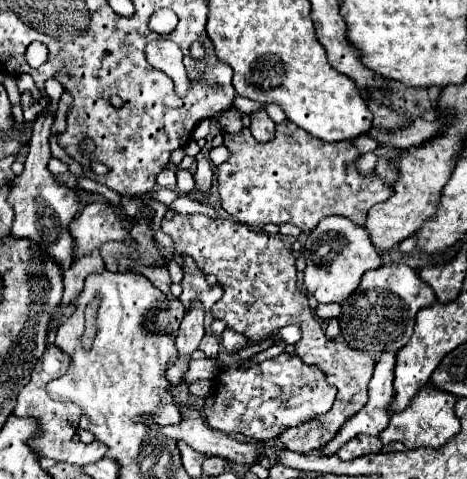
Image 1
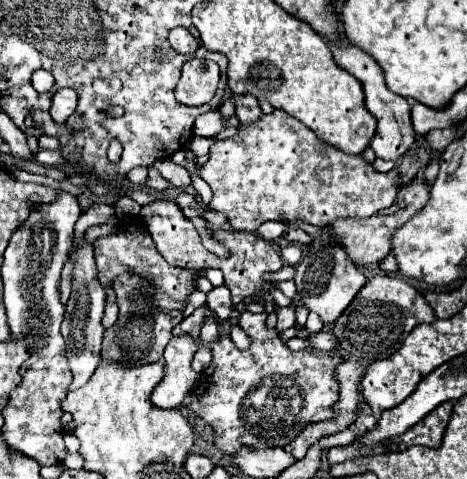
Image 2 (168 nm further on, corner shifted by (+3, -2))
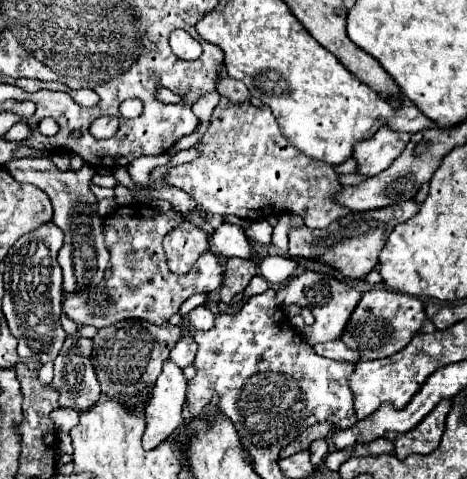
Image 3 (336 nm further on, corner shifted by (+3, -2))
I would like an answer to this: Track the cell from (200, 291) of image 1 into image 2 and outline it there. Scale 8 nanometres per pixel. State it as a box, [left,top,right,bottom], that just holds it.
[174,304,206,338]

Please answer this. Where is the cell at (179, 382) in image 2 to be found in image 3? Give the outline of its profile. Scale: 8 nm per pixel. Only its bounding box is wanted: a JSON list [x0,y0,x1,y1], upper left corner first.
[144,360,188,450]

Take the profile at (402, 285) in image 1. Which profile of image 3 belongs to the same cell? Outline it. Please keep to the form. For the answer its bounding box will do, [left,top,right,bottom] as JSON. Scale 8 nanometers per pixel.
[342,288,436,360]

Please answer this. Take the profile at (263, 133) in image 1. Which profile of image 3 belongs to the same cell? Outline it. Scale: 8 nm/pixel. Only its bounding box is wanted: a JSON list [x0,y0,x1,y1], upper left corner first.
[216,76,250,102]

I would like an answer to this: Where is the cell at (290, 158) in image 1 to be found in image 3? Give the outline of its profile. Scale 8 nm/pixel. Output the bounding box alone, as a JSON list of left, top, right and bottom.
[166,98,350,228]

